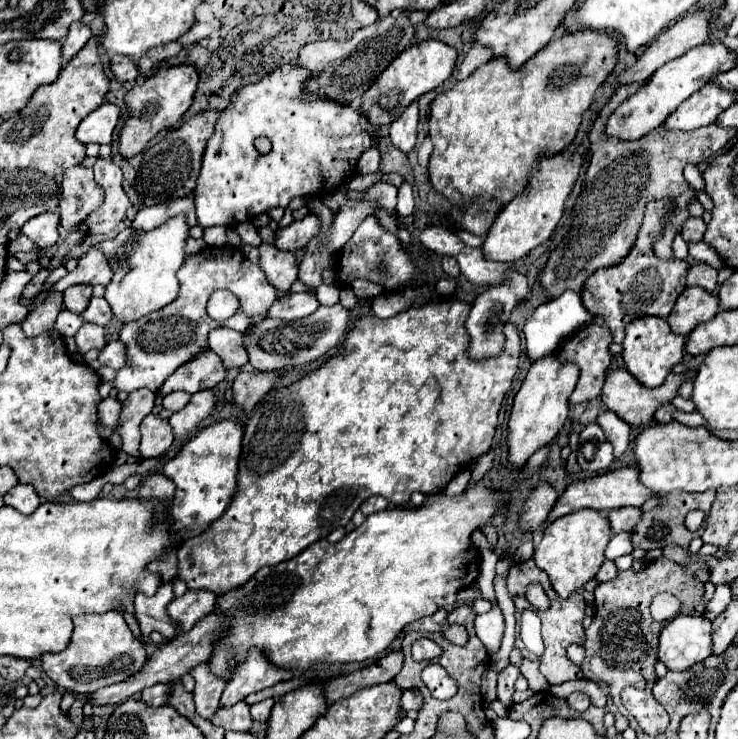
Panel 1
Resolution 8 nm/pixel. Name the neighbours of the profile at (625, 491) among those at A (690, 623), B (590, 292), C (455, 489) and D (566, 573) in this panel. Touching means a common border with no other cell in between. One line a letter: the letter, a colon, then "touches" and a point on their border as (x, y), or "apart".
A: apart
B: apart
C: apart
D: touches (577, 510)

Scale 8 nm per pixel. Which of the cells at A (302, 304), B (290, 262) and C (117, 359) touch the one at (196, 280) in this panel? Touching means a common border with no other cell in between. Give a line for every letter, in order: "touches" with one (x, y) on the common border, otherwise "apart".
A: touches (259, 314)
B: touches (267, 277)
C: touches (126, 352)

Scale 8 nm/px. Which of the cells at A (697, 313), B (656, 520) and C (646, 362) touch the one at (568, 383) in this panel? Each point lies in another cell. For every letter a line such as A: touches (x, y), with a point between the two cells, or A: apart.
A: apart
B: apart
C: apart

